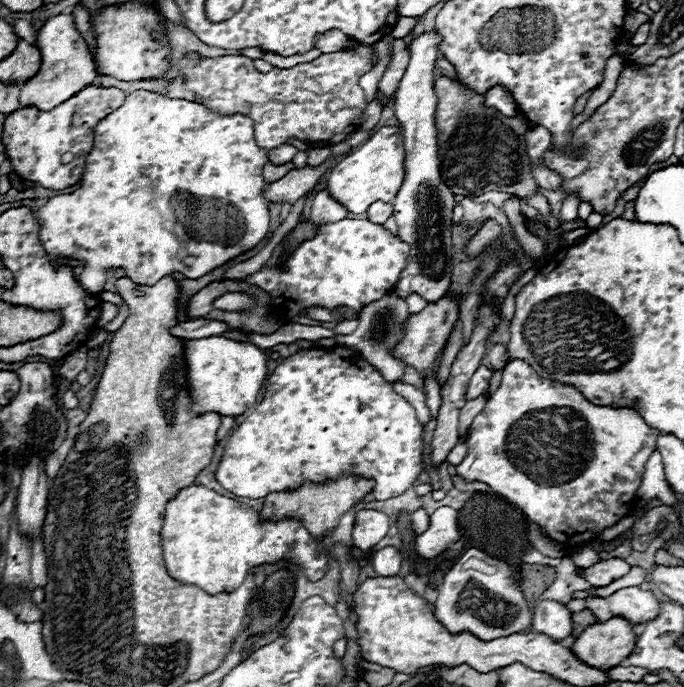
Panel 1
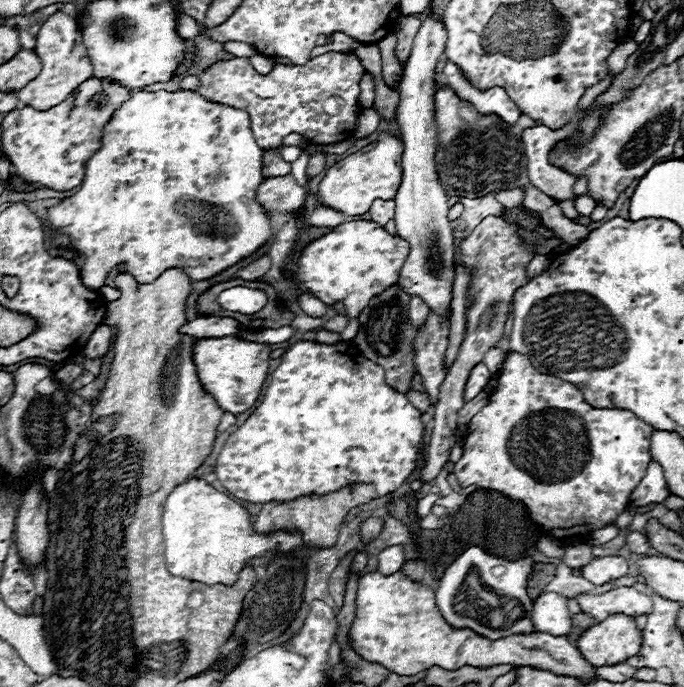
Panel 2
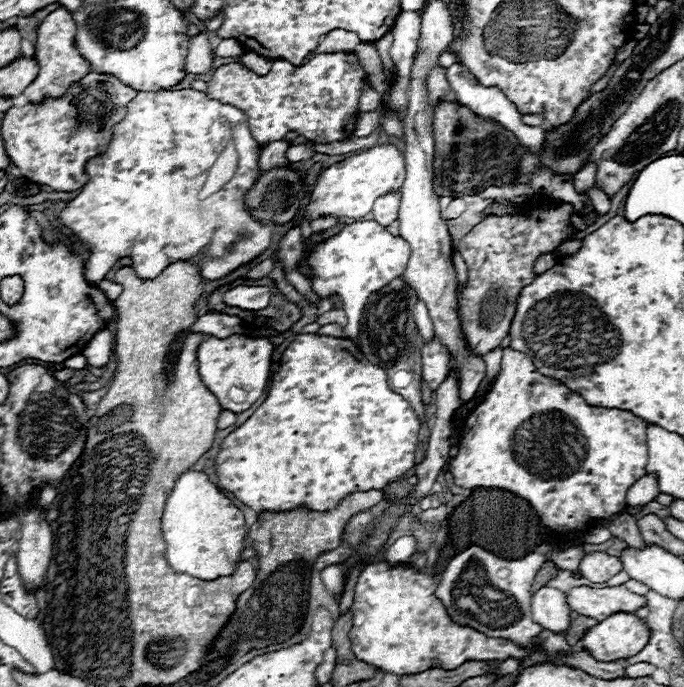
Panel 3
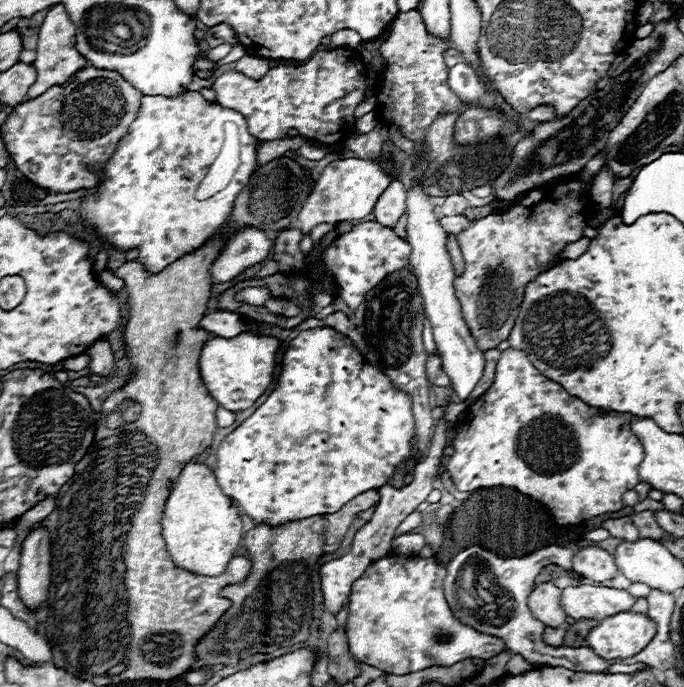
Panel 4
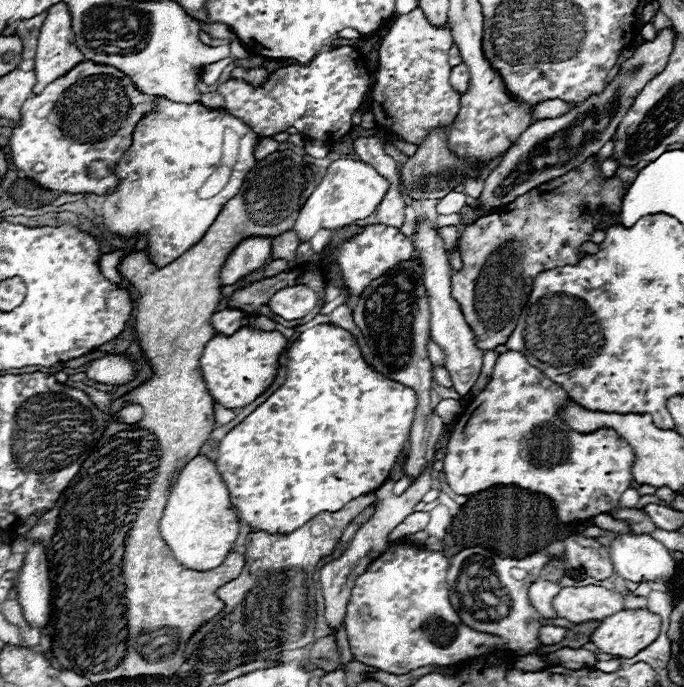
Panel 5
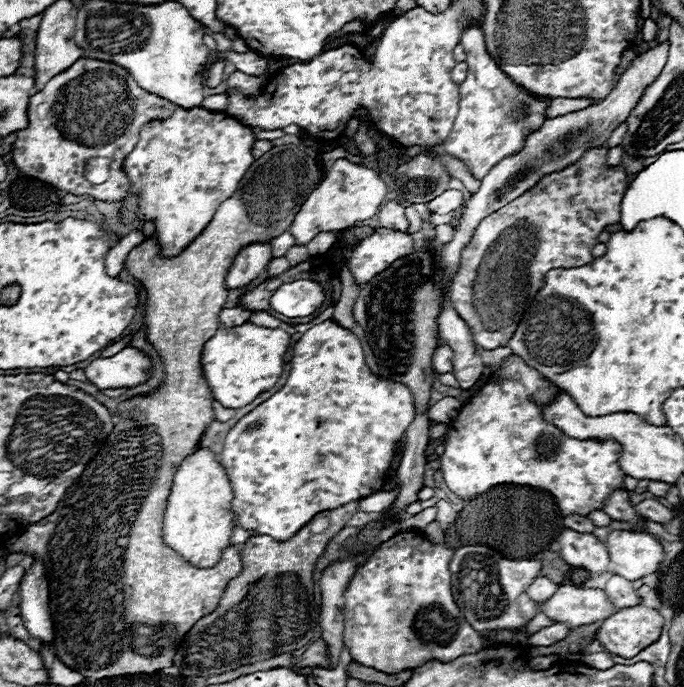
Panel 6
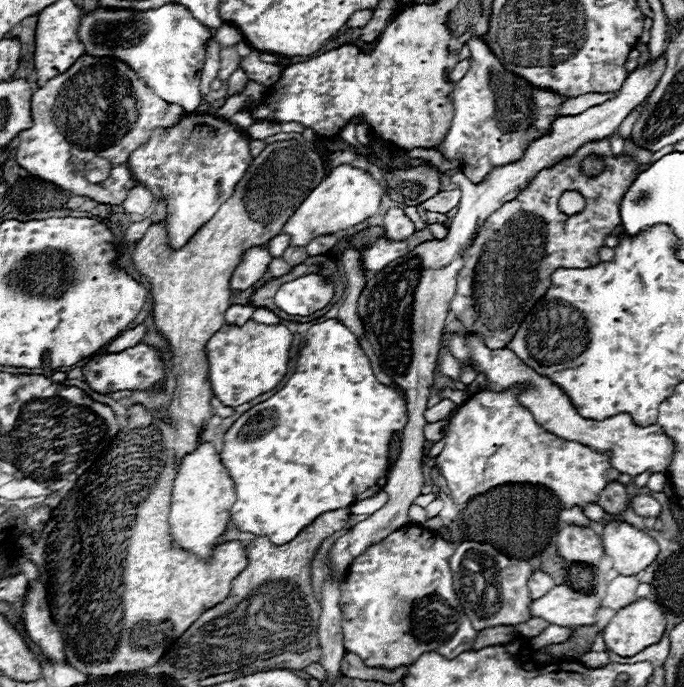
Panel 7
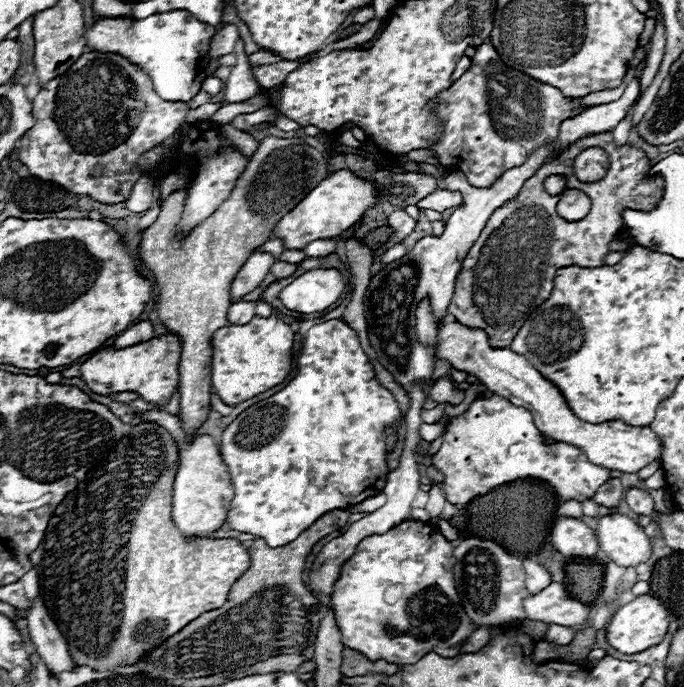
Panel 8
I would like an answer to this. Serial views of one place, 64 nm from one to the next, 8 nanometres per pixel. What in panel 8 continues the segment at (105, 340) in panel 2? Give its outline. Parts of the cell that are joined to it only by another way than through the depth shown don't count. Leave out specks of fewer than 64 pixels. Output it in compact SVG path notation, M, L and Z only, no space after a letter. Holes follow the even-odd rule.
M166 334L162 338L152 338L122 350L106 348L92 354L82 364L82 380L96 394L108 396L116 392L138 392L146 402L166 404L166 400L178 386L178 358L180 358L180 342L176 336Z

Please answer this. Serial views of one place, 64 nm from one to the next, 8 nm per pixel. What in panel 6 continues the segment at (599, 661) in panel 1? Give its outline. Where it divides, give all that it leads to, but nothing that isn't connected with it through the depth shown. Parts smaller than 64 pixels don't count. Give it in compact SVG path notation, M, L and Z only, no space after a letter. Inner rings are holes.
M646 606L622 608L602 622L596 640L622 658L634 658L640 650L656 642L662 634L664 618L658 610Z

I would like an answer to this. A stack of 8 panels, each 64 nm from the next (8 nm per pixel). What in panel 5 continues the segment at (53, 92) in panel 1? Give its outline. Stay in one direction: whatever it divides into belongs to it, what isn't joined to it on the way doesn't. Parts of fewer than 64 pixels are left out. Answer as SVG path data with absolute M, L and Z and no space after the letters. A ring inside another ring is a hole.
M58 2L54 6L48 8L48 16L40 28L40 36L38 36L38 50L36 50L36 86L32 90L32 94L40 94L50 82L54 82L56 78L68 74L78 62L84 62L82 52L76 48L74 44L74 30L72 30L72 16L68 12L68 6L64 2Z

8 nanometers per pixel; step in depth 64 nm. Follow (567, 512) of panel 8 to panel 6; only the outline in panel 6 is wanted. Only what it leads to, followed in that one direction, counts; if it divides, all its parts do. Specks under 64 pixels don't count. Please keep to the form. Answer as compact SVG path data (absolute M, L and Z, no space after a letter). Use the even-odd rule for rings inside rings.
M568 516L568 518L564 518L564 524L568 526L568 528L572 528L572 530L576 530L576 532L594 532L594 524L592 524L592 520L590 518L582 518L582 516Z

